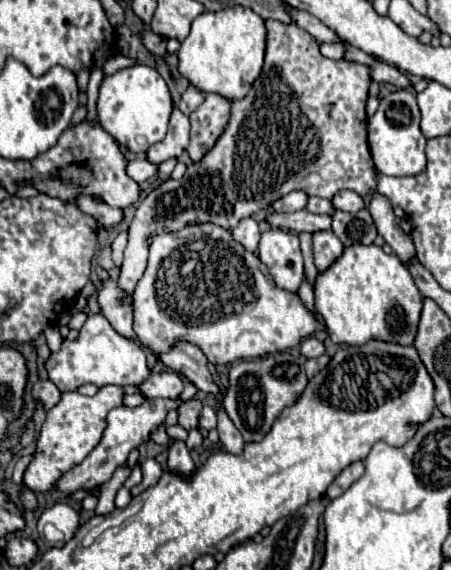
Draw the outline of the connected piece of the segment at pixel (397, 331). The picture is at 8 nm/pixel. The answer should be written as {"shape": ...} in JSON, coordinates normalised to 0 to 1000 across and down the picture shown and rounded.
{"shape":[[[783,430],[769,433],[725,475],[703,482],[698,539],[721,560],[734,598],[747,605],[800,605],[827,595],[880,605],[916,605],[933,553],[933,514],[920,504],[907,472],[876,447],[858,447],[836,430]]]}

